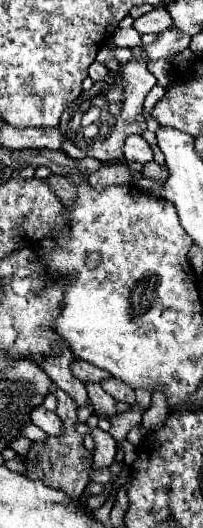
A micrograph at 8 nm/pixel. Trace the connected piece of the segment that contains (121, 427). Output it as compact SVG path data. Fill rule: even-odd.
M134 405L132 411L128 411L128 413L118 413L116 417L112 417L112 419L110 419L112 427L110 427L108 433L114 437L114 441L126 439L126 433L128 433L134 425L140 425L142 413L144 413L144 411L142 411L138 405Z

